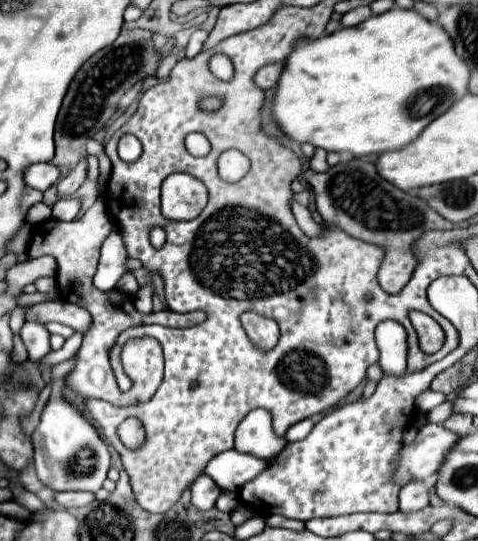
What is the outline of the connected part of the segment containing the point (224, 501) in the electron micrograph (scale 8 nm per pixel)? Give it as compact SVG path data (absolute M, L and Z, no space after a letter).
M222 490L215 507L220 511L230 513L238 502L239 498L236 492Z

